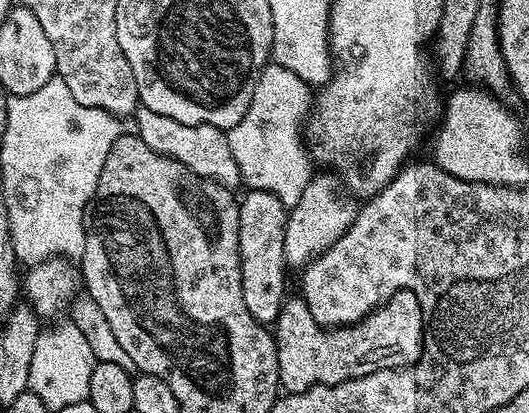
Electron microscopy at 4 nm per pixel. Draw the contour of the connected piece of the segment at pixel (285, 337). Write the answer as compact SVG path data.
M396 290L371 314L357 322L325 330L308 312L301 296L283 301L272 333L278 353L278 385L287 394L299 394L314 386L335 386L381 370L403 370L422 354L422 309L411 290Z

